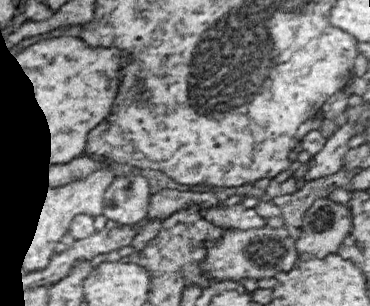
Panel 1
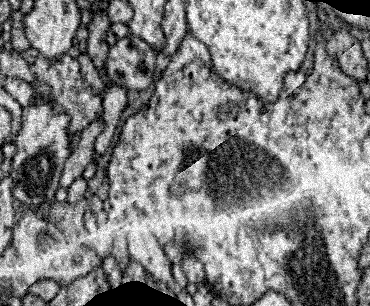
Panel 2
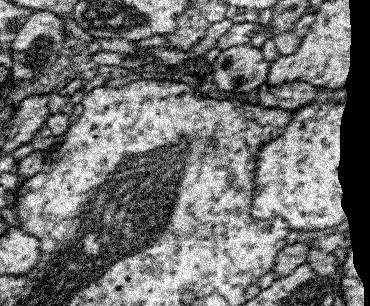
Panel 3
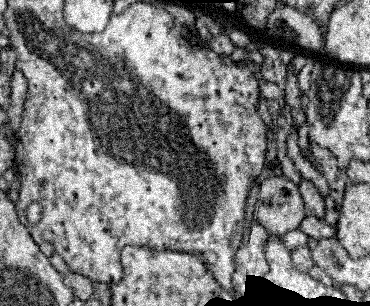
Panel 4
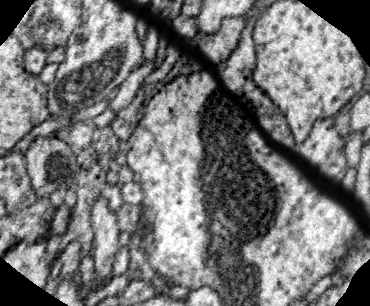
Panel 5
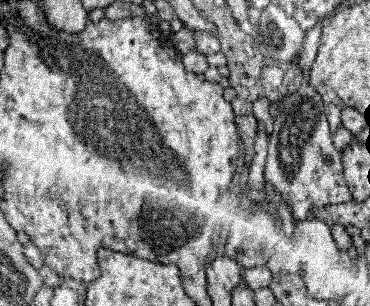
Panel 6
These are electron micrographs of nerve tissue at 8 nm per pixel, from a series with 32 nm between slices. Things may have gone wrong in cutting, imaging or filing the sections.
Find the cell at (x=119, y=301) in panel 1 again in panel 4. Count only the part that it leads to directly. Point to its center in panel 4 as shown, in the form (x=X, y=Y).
(x=364, y=228)

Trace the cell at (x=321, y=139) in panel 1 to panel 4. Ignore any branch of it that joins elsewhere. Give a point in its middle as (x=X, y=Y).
(x=224, y=47)

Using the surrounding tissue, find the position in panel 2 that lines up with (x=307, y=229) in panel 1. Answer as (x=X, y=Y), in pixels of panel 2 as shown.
(x=43, y=223)

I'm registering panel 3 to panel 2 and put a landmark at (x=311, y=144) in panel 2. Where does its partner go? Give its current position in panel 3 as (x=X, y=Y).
(x=197, y=246)

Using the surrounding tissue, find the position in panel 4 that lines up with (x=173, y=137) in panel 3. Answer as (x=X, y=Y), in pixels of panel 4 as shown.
(x=206, y=161)

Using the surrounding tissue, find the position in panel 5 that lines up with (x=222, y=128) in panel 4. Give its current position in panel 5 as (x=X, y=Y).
(x=178, y=136)

